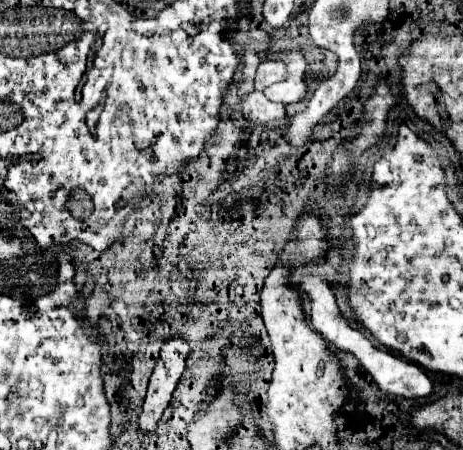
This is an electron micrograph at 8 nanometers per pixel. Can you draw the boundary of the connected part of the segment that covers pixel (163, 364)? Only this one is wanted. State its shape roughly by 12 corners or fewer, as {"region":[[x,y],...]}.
{"region":[[163,344],[139,416],[143,434],[155,432],[185,370],[189,346]]}

